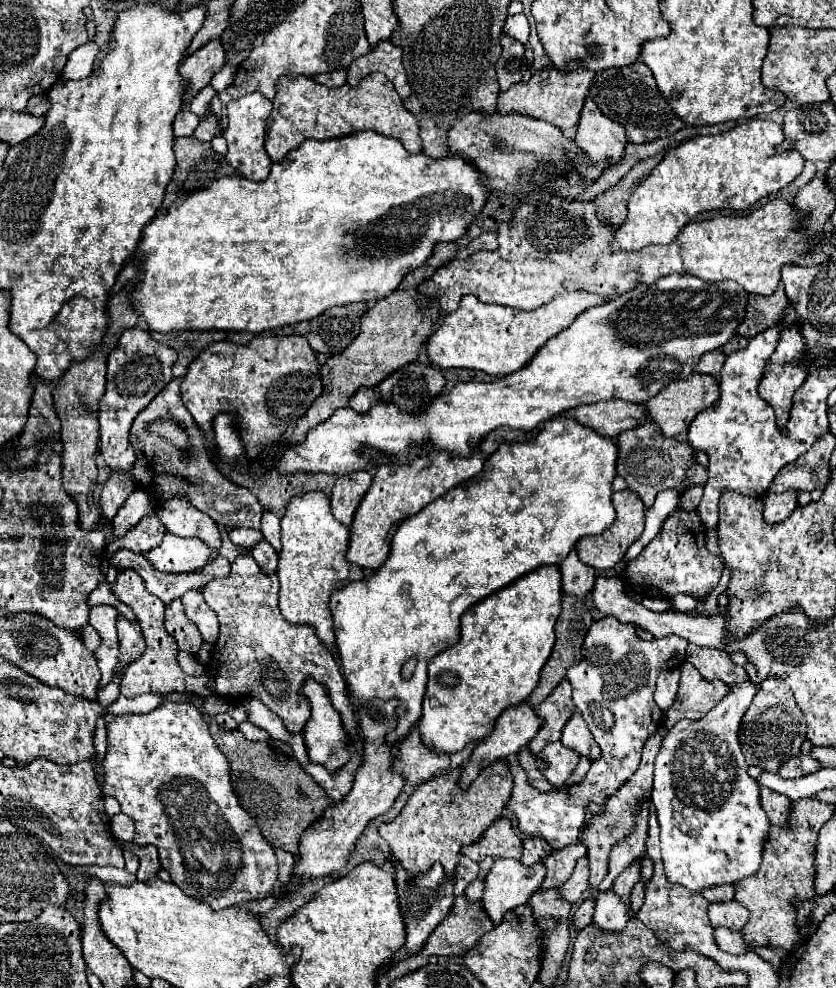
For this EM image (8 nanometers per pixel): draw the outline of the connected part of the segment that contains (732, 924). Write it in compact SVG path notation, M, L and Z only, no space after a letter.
M726 901L726 903L710 903L708 917L712 921L712 927L728 927L728 929L740 931L746 925L750 913L740 903Z

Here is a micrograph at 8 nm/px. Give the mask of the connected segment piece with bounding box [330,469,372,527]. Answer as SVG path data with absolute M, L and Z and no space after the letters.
M352 471L336 481L336 487L330 495L332 515L346 527L350 527L354 513L364 499L368 487L372 483L372 475L368 471Z

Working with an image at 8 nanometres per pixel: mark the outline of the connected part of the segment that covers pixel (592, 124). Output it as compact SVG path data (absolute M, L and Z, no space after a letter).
M588 97L584 103L584 111L580 113L576 145L586 153L586 157L594 165L602 161L616 165L624 159L628 139L624 125L602 115L592 97Z

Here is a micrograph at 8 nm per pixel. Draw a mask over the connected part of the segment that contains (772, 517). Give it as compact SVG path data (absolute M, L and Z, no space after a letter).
M786 491L786 493L770 493L764 497L764 519L766 523L780 523L788 519L788 515L798 507L796 501L796 491Z

